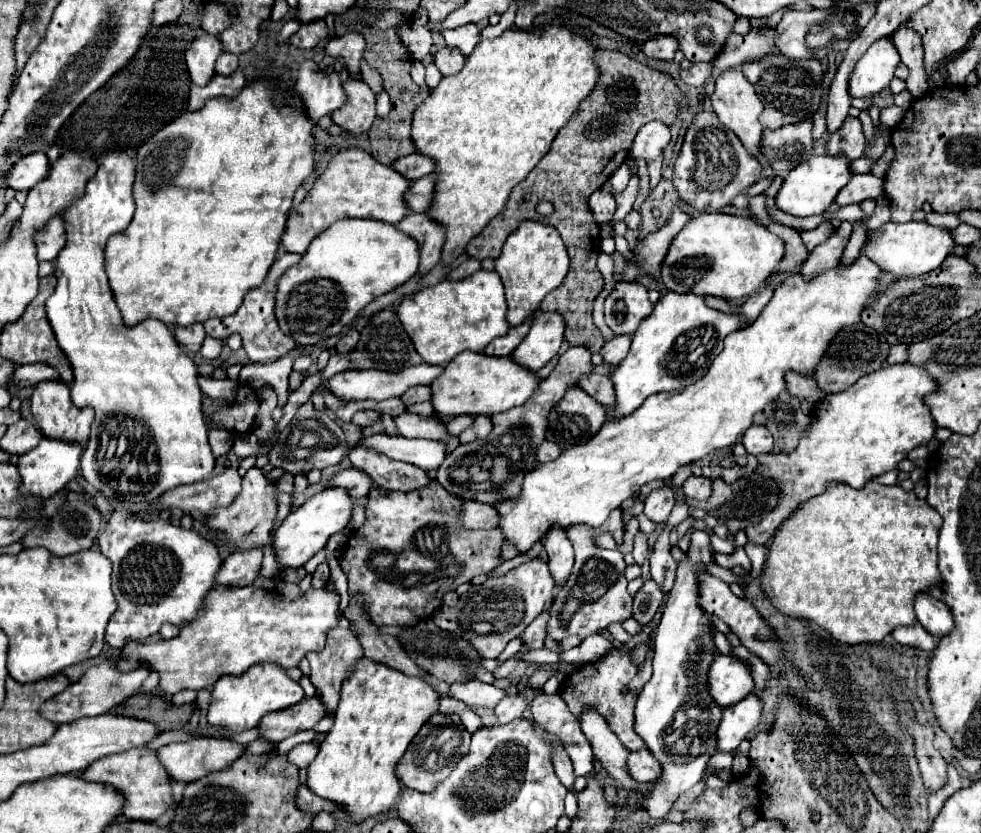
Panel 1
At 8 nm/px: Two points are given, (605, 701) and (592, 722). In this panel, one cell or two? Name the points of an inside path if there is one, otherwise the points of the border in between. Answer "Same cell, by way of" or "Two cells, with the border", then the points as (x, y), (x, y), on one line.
Two cells, with the border (579, 718), (582, 709), (586, 705), (593, 705), (597, 708), (597, 712), (600, 712), (601, 716), (605, 717), (612, 731), (625, 745)

